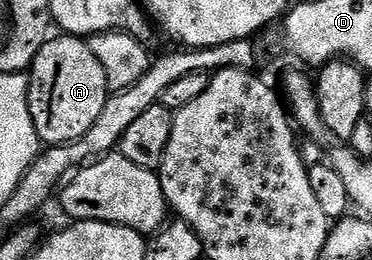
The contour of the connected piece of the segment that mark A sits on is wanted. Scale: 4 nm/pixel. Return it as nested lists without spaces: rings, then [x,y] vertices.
[[[59,34],[56,37],[56,40],[55,37],[48,39],[32,62],[27,85],[29,114],[33,118],[33,126],[40,141],[47,146],[71,144],[74,140],[81,139],[91,129],[93,122],[101,118],[109,95],[105,70],[101,70],[101,62],[97,62],[90,43],[86,39],[66,34]]]

